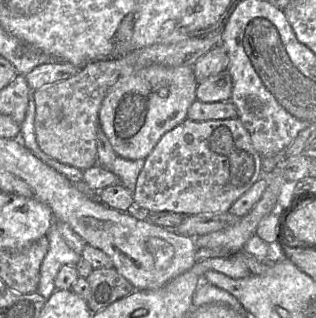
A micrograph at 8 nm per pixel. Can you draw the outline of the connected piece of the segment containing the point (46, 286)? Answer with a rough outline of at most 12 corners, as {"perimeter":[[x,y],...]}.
{"perimeter":[[56,222],[47,233],[49,249],[37,292],[46,300],[56,290],[64,265],[81,256],[63,239]]}

